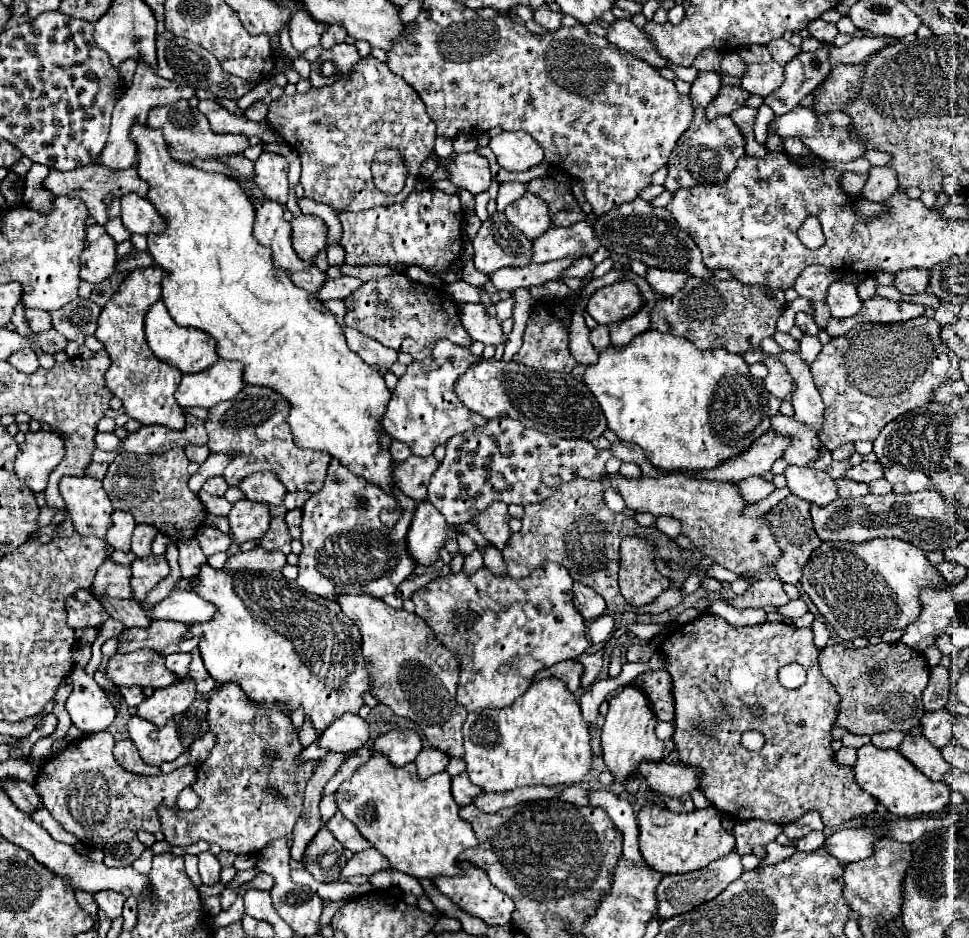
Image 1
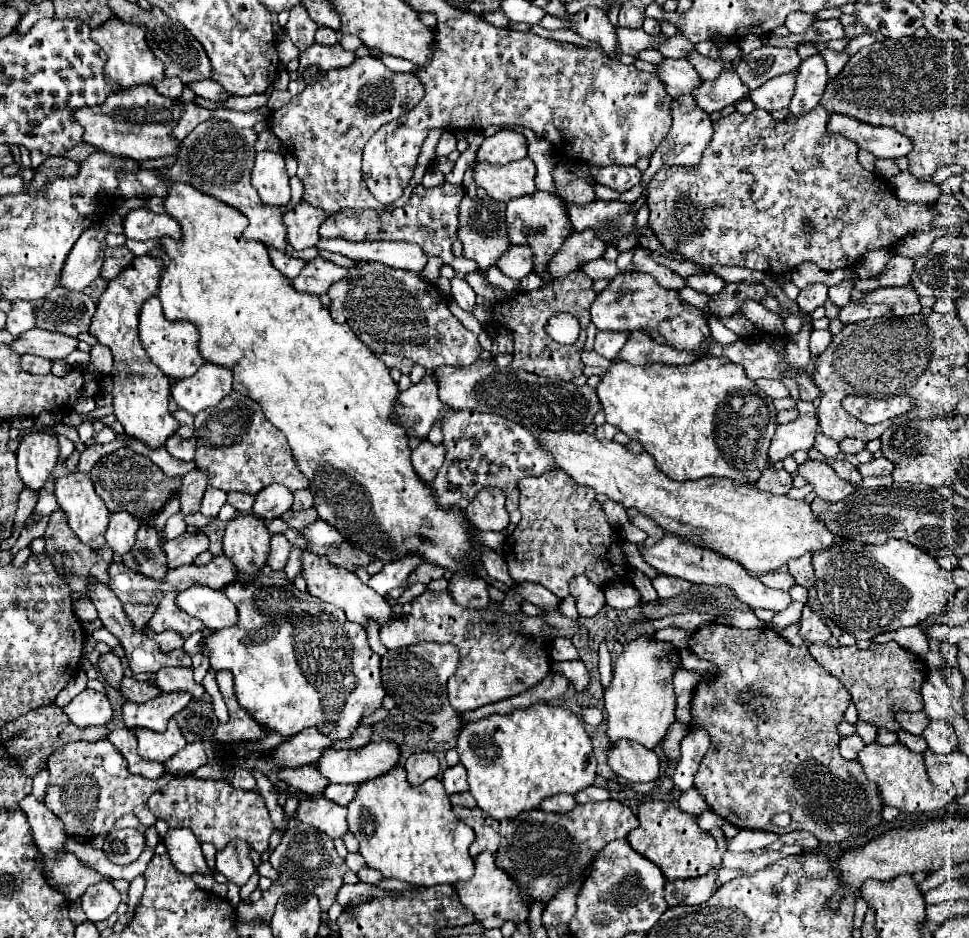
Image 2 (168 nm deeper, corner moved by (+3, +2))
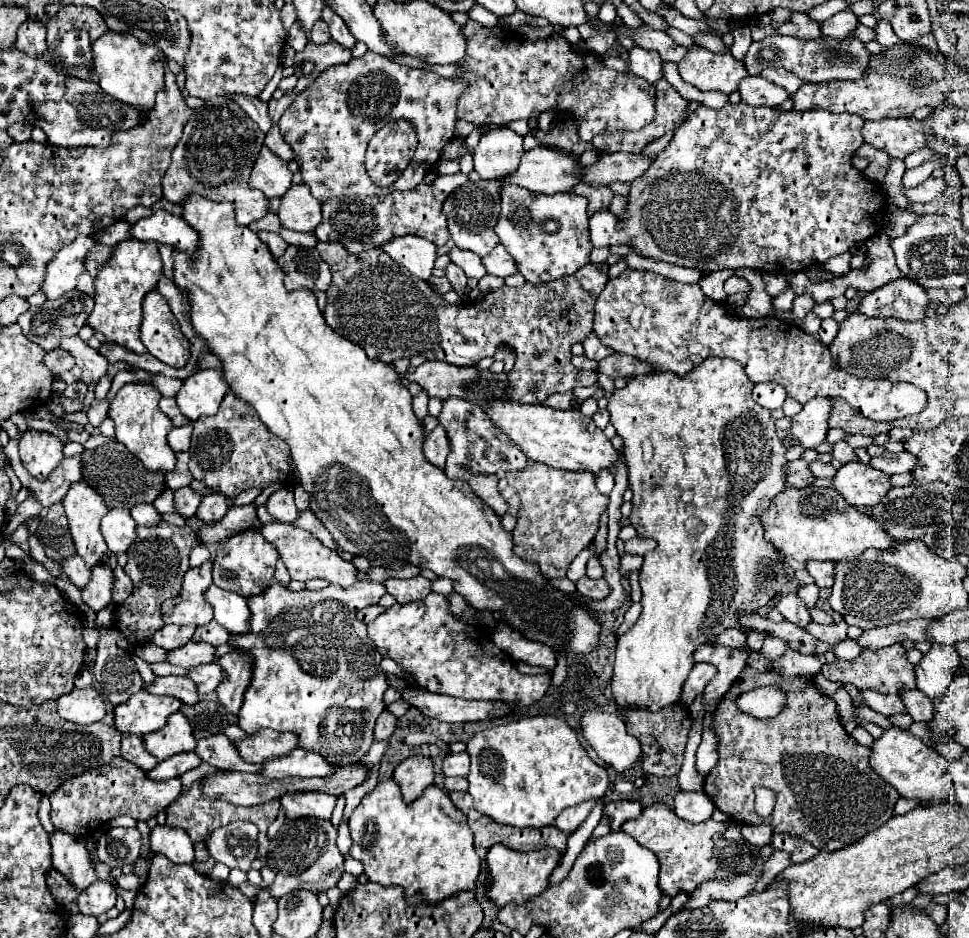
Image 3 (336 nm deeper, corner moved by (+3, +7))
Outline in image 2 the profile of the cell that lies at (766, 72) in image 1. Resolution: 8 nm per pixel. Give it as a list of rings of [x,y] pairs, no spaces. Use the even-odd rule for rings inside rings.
[[[761,46],[749,52],[735,68],[741,80],[751,88],[759,88],[767,80],[793,72],[801,64],[801,58],[795,48],[777,48],[777,46]]]

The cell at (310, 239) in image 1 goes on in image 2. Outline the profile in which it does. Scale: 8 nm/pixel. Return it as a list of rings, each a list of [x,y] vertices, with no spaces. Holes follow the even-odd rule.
[[[301,200],[283,216],[283,224],[287,226],[287,240],[295,250],[311,248],[319,242],[319,226],[325,222],[327,214],[321,208],[309,206],[309,202]]]

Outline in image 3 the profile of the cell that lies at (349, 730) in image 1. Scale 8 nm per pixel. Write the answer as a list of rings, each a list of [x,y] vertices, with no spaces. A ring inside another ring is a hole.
[[[259,731],[253,737],[245,737],[235,747],[247,763],[267,763],[271,759],[287,757],[293,749],[297,749],[297,743],[299,735],[295,733]]]

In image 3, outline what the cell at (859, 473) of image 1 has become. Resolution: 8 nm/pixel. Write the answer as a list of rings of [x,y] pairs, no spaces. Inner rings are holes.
[[[907,451],[901,453],[883,453],[879,457],[871,459],[871,467],[883,471],[885,475],[895,475],[895,473],[909,473],[915,467],[917,459],[909,455]]]

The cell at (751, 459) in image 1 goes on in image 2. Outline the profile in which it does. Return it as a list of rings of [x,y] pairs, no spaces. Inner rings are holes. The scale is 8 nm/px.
[[[797,402],[799,416],[791,420],[789,424],[777,426],[775,436],[771,440],[769,448],[769,460],[771,464],[777,460],[783,460],[785,456],[797,452],[797,450],[809,450],[813,448],[813,440],[817,434],[817,410],[813,402]]]

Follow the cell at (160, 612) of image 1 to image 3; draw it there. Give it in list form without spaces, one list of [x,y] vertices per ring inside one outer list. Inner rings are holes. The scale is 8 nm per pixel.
[[[211,585],[205,593],[203,599],[211,605],[215,621],[223,625],[229,633],[245,633],[249,631],[249,617],[251,611],[247,607],[247,599],[233,593],[225,591],[217,585]]]

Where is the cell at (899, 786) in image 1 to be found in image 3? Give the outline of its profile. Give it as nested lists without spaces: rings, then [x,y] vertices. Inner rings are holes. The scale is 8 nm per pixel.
[[[891,727],[879,739],[875,739],[871,747],[871,767],[873,771],[883,777],[889,785],[893,785],[901,797],[905,799],[919,799],[921,803],[933,801],[947,801],[953,795],[953,781],[949,775],[949,761],[935,753],[929,745],[925,745],[919,737],[903,731],[899,727]]]

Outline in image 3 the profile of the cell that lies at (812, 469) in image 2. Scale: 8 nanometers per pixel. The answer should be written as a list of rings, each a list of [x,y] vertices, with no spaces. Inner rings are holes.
[[[859,461],[841,465],[833,477],[833,489],[843,495],[849,505],[873,507],[891,489],[889,477]]]

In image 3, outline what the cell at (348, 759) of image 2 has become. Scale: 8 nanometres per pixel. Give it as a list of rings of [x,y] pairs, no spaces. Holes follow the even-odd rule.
[[[295,749],[285,759],[275,759],[263,765],[265,777],[331,777],[337,765],[329,763],[323,755],[307,749]]]

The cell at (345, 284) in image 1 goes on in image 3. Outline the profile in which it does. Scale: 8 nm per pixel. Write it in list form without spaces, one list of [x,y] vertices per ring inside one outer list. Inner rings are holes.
[[[287,247],[285,255],[281,255],[277,263],[285,271],[285,287],[289,291],[305,287],[313,291],[327,291],[331,285],[329,265],[321,259],[317,249]]]

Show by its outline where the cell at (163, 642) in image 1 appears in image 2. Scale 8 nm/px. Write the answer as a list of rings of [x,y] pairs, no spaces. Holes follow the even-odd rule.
[[[169,592],[169,596],[163,596],[157,604],[157,610],[147,628],[151,628],[153,632],[175,630],[183,634],[183,638],[189,638],[193,632],[203,630],[205,626],[201,624],[201,620],[189,616],[187,612],[181,612],[181,608],[177,608],[177,592]]]

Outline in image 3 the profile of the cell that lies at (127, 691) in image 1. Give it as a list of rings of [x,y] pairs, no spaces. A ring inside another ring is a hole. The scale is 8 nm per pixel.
[[[157,677],[153,683],[143,683],[143,689],[153,695],[171,695],[187,705],[199,701],[195,683],[189,677]]]

